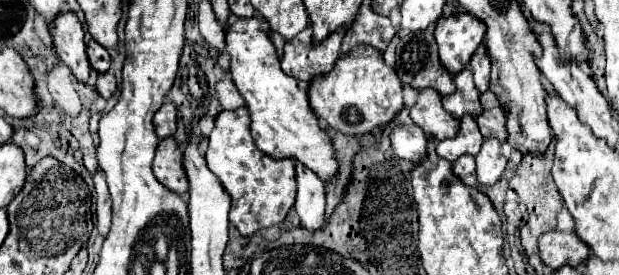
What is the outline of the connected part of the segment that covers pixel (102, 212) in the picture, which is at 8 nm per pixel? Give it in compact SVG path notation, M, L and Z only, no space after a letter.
M98 169L94 175L94 188L96 192L96 227L102 235L108 233L110 229L110 217L112 217L112 207L110 207L110 193L106 185L106 175Z

